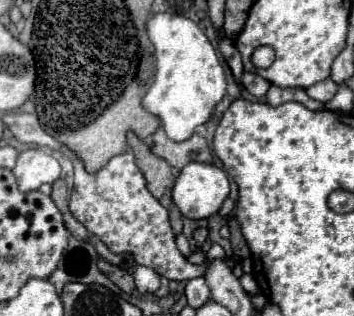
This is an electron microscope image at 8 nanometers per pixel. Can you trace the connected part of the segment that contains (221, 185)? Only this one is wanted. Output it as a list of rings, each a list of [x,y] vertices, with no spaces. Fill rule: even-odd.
[[[189,162],[181,170],[173,186],[175,206],[181,210],[183,216],[193,218],[193,220],[203,220],[217,214],[227,196],[229,196],[229,178],[225,176],[225,172],[213,164],[203,164],[203,162]]]

